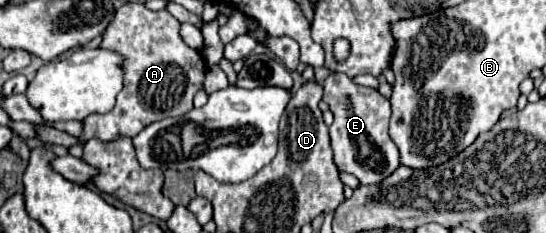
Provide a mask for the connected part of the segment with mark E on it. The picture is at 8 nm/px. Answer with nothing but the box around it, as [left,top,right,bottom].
[323,73,401,185]

